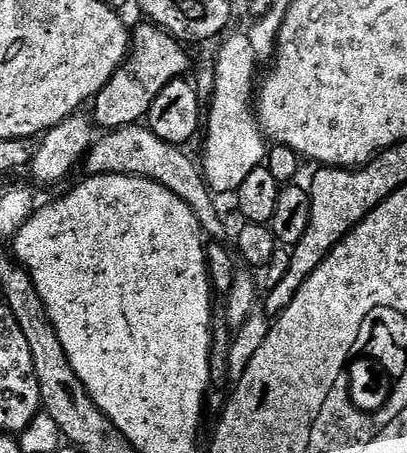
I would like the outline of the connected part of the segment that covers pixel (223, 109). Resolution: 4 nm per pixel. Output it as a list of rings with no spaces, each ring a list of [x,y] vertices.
[[[238,31],[236,33],[230,34],[224,41],[221,42],[221,45],[219,46],[218,51],[218,57],[215,65],[215,91],[214,94],[212,94],[210,98],[210,113],[206,115],[206,121],[208,117],[208,131],[206,133],[206,141],[204,143],[204,155],[205,159],[202,160],[202,169],[205,174],[205,181],[209,184],[209,194],[211,196],[216,197],[216,195],[220,195],[222,193],[228,193],[231,194],[234,190],[237,190],[237,188],[242,184],[245,177],[248,176],[248,174],[251,173],[252,170],[259,168],[263,161],[265,160],[265,157],[267,155],[267,148],[266,143],[263,137],[263,134],[259,130],[259,126],[255,122],[255,118],[252,116],[252,98],[254,95],[254,84],[256,81],[256,78],[254,79],[254,63],[256,61],[256,49],[251,41],[251,39],[244,33]]]

